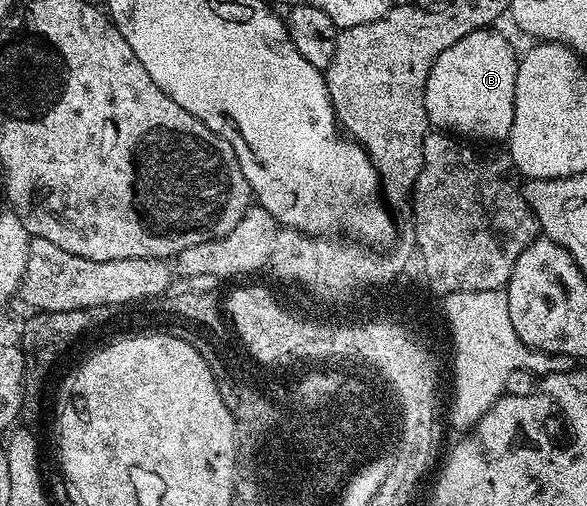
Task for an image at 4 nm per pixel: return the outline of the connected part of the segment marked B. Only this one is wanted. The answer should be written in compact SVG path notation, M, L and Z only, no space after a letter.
M493 27L471 31L471 35L435 59L425 88L425 106L429 124L434 130L477 143L504 142L508 138L515 119L515 79L519 53L497 31Z

